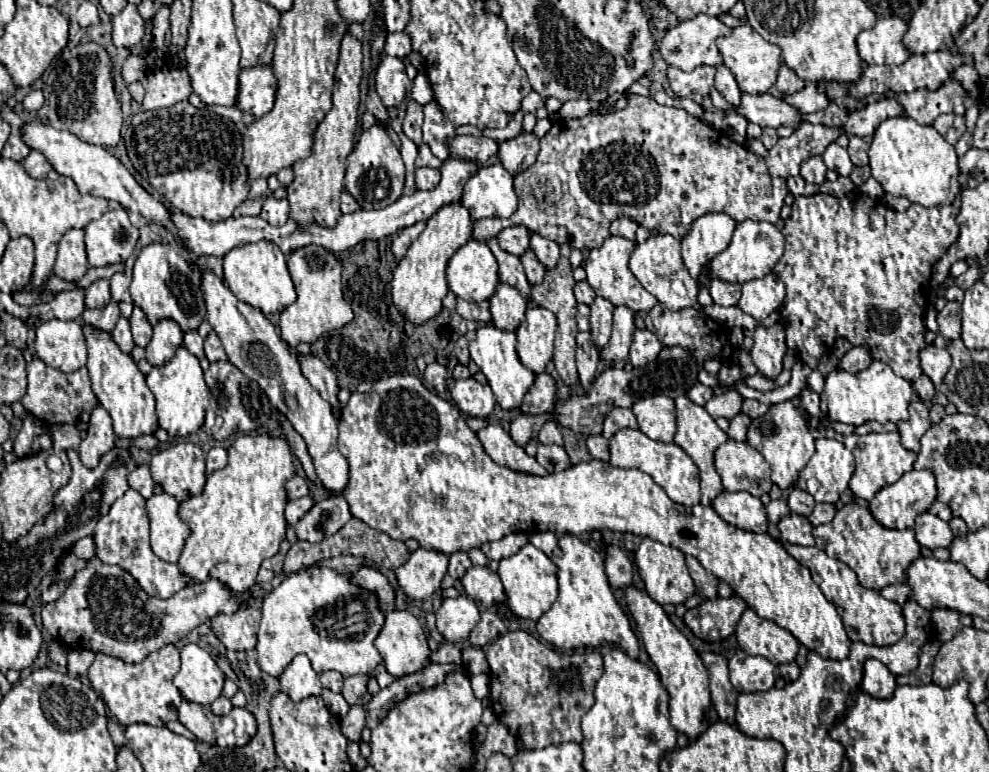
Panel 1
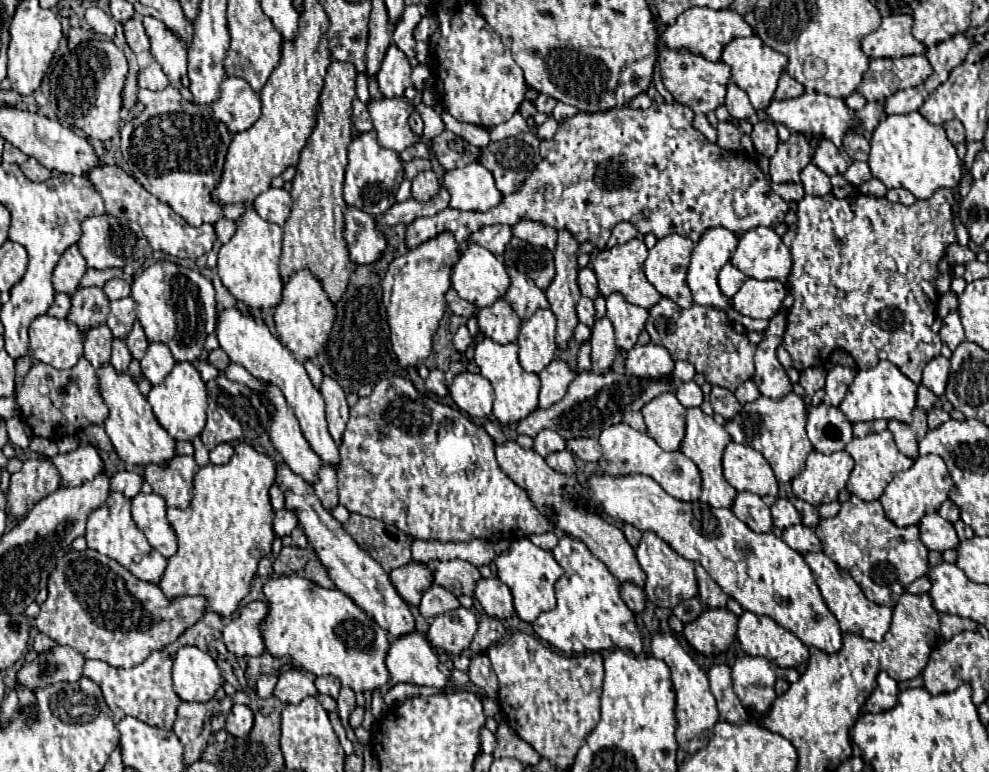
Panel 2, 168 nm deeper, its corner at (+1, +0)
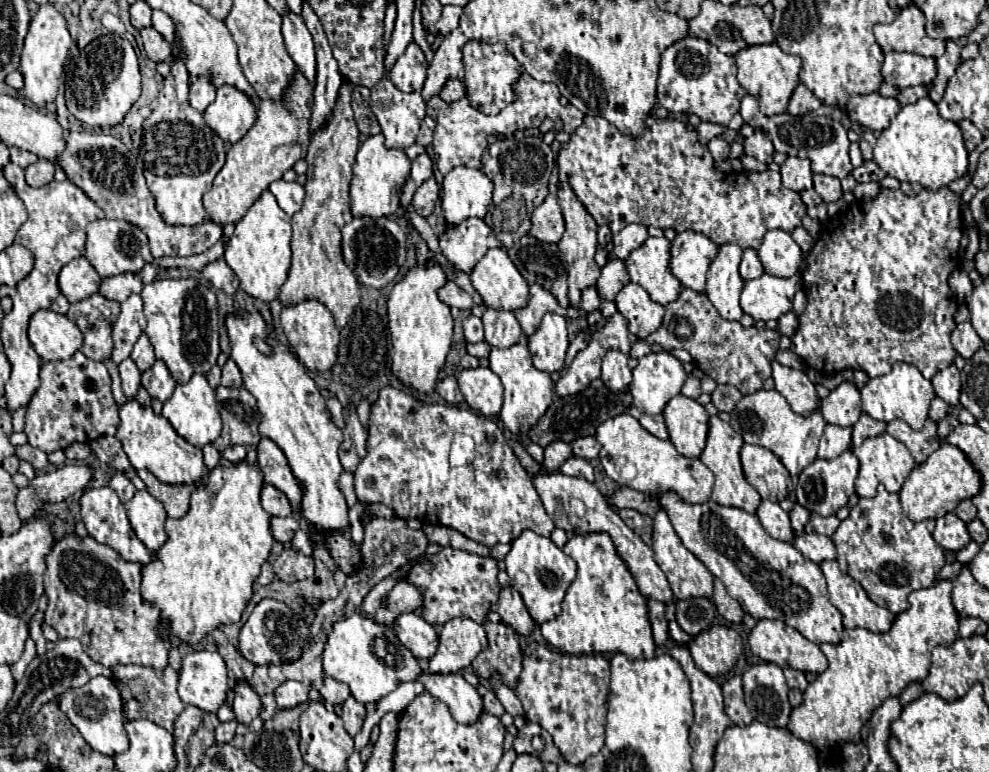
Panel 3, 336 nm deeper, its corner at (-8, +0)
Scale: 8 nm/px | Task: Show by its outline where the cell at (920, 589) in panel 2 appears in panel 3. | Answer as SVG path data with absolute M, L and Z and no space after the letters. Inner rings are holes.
M959 562L945 564L945 566L941 568L941 572L939 572L939 580L943 580L943 578L951 578L951 580L953 580L953 578L957 578L963 566L965 566L965 564L959 564Z

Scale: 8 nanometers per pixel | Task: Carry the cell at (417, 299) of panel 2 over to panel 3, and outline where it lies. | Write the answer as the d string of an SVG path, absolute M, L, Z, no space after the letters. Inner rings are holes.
M413 266L409 274L397 282L389 294L389 330L391 330L391 374L409 384L419 394L433 394L439 370L451 348L453 338L453 318L449 306L437 296L437 288L447 282L439 266L419 268Z

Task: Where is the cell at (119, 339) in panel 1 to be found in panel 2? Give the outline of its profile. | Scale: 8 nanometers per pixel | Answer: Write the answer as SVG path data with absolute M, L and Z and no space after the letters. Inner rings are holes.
M114 338L110 364L116 368L116 372L126 372L130 360L132 360L132 356L130 356L130 352L128 352L128 348L126 348L126 342L120 340L120 338Z

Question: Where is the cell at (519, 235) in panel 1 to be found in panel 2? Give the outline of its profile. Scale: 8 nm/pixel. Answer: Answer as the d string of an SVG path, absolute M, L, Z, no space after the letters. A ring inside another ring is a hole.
M486 226L486 228L480 228L474 236L470 236L470 242L476 242L480 246L484 246L486 250L490 250L492 254L500 256L504 250L506 250L506 244L510 242L512 238L512 228L510 226Z

